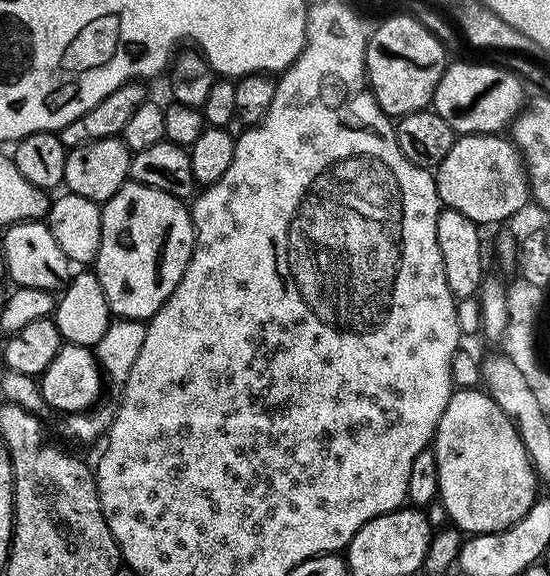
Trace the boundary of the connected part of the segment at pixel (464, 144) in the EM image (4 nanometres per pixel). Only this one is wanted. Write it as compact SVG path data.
M476 132L459 135L444 162L440 162L436 169L436 179L439 201L479 226L510 220L532 200L522 153L502 134Z

